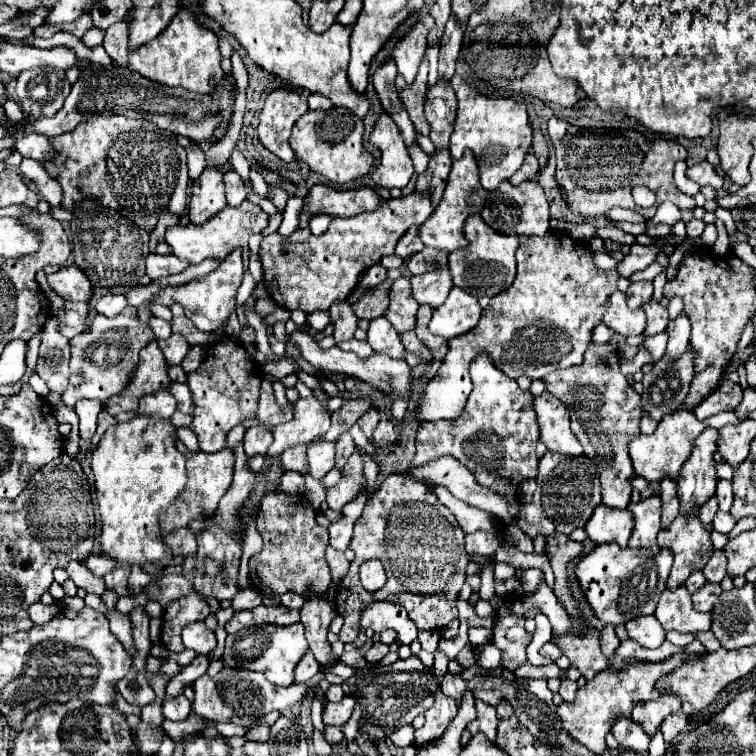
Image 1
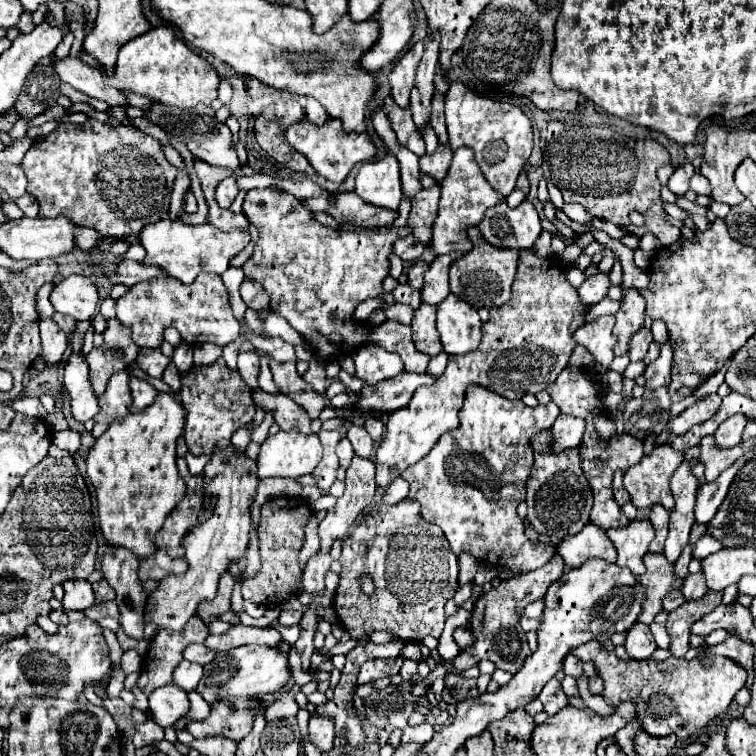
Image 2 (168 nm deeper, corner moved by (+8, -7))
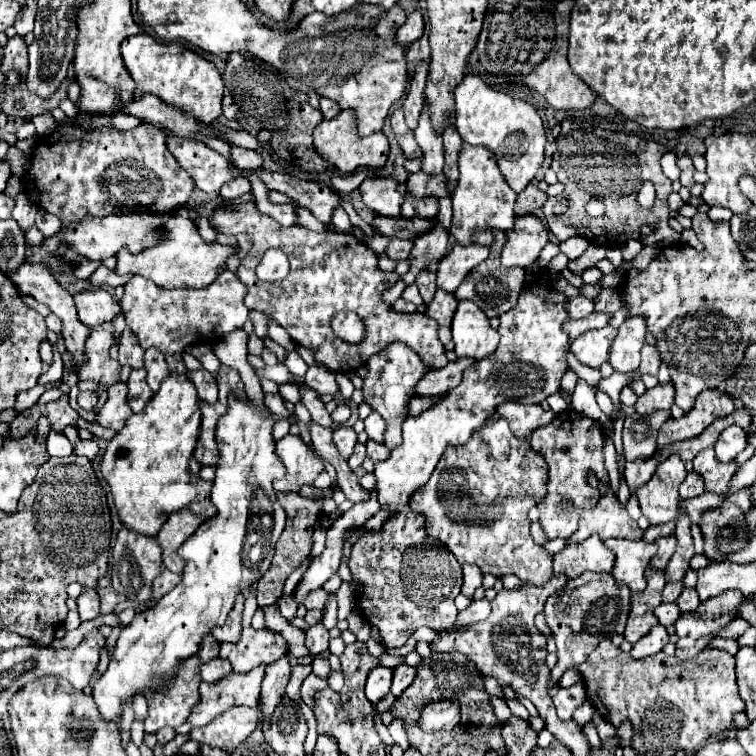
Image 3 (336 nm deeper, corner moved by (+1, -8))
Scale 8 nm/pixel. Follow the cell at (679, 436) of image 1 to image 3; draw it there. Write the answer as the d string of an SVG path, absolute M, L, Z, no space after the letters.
M672 454L668 460L658 464L650 482L638 490L642 514L650 520L650 524L664 524L678 518L678 486L684 482L684 478L684 462Z

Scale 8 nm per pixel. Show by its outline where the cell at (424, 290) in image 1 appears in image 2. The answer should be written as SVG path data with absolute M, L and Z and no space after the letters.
M447 253L439 255L429 271L425 273L425 283L421 287L421 301L429 305L439 305L449 295L449 283L447 283L447 271L449 265L459 259L463 253Z

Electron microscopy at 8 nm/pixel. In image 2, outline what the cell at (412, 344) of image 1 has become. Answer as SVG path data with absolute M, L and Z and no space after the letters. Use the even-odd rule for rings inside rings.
M271 187L247 191L247 197L243 201L243 213L249 219L249 223L253 223L259 229L257 247L255 247L251 259L243 265L245 277L255 279L263 285L263 289L271 297L271 303L269 303L271 311L281 315L283 319L287 319L287 323L305 337L309 347L319 357L333 359L337 353L343 355L367 341L373 341L373 343L379 343L383 349L397 353L405 363L405 371L425 373L431 357L423 355L415 349L415 345L411 341L411 327L399 325L397 321L385 321L377 329L357 329L357 321L353 319L353 311L361 301L369 299L369 297L379 297L383 293L381 283L389 273L389 255L393 251L393 243L395 243L395 239L409 235L411 227L407 227L407 225L393 227L391 225L391 227L379 227L379 229L337 231L337 229L321 225L311 213L303 211L303 205L297 197L293 197L291 193L285 193L281 189L271 189ZM331 311L337 313L335 319L331 317ZM319 339L331 339L329 351L323 351L317 347Z

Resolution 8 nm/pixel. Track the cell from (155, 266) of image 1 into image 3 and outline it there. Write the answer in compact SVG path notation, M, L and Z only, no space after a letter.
M100 266L100 268L88 278L88 282L90 282L92 286L112 286L112 288L116 288L116 286L124 286L124 284L128 282L128 276L114 276L114 270Z

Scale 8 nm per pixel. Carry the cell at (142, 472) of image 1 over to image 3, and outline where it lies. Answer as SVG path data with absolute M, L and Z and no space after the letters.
M170 372L170 376L162 380L160 390L152 396L152 400L144 406L144 410L132 414L126 420L126 426L108 442L108 448L102 456L100 472L112 490L118 516L126 528L136 530L138 534L156 536L162 524L166 522L166 518L174 510L182 510L186 504L194 502L196 490L190 484L190 458L198 442L200 420L202 420L202 412L198 406L198 392L194 390L194 384L186 374Z

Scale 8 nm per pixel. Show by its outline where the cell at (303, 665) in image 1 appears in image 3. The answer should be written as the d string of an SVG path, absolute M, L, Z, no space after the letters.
M318 622L318 624L308 628L308 632L306 632L306 646L308 646L308 650L314 656L322 654L324 650L328 650L328 630L324 628L322 622Z

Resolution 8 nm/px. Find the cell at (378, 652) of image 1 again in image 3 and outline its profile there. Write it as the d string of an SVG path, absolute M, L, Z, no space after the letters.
M376 666L368 674L368 682L366 682L366 696L368 696L368 700L372 704L376 704L382 698L386 698L390 694L390 682L392 682L392 668Z

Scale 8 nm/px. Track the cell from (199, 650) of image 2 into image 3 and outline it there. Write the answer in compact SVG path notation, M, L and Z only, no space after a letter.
M216 658L216 660L208 662L208 664L202 664L202 668L200 668L202 680L208 682L208 684L214 684L214 682L226 678L230 672L232 672L230 662L228 660L222 660L222 658Z

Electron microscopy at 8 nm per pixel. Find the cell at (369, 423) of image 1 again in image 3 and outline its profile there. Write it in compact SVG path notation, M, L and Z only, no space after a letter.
M368 440L366 448L368 448L368 454L366 454L366 460L364 460L362 466L364 466L366 472L374 472L374 464L386 460L390 456L390 450L384 444L378 444L374 440Z

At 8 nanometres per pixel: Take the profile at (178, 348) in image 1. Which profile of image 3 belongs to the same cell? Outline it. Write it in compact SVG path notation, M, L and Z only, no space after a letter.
M154 348L146 350L146 354L144 354L144 368L148 370L148 376L146 376L148 386L152 388L152 392L158 392L160 382L170 374L164 356L158 350L154 350Z

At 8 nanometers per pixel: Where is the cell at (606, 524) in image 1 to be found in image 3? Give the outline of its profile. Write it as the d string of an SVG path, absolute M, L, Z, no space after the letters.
M590 536L580 544L568 544L562 552L554 554L554 576L564 574L566 578L578 578L584 572L610 572L614 566L614 554L604 546L598 536Z

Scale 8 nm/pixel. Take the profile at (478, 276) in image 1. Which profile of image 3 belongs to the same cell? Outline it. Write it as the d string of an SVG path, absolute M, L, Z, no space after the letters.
M494 230L494 242L490 246L488 260L478 264L478 268L474 268L466 276L466 280L458 286L458 290L454 292L454 296L458 300L470 300L470 302L478 304L488 318L496 318L496 316L512 310L516 300L518 300L518 294L520 294L522 286L524 286L524 276L526 276L524 268L504 268L500 264L500 252L502 252L504 244L506 244L506 232Z

